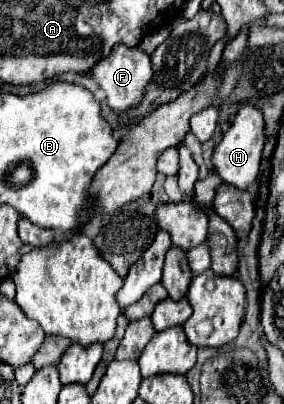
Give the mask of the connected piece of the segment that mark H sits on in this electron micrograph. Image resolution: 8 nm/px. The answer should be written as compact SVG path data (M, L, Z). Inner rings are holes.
M243 104L239 108L233 124L229 126L229 130L223 134L221 142L213 150L213 168L225 184L233 184L235 188L245 190L257 182L259 172L261 172L261 152L263 152L263 142L265 142L263 126L265 126L263 116L257 108L249 104Z

